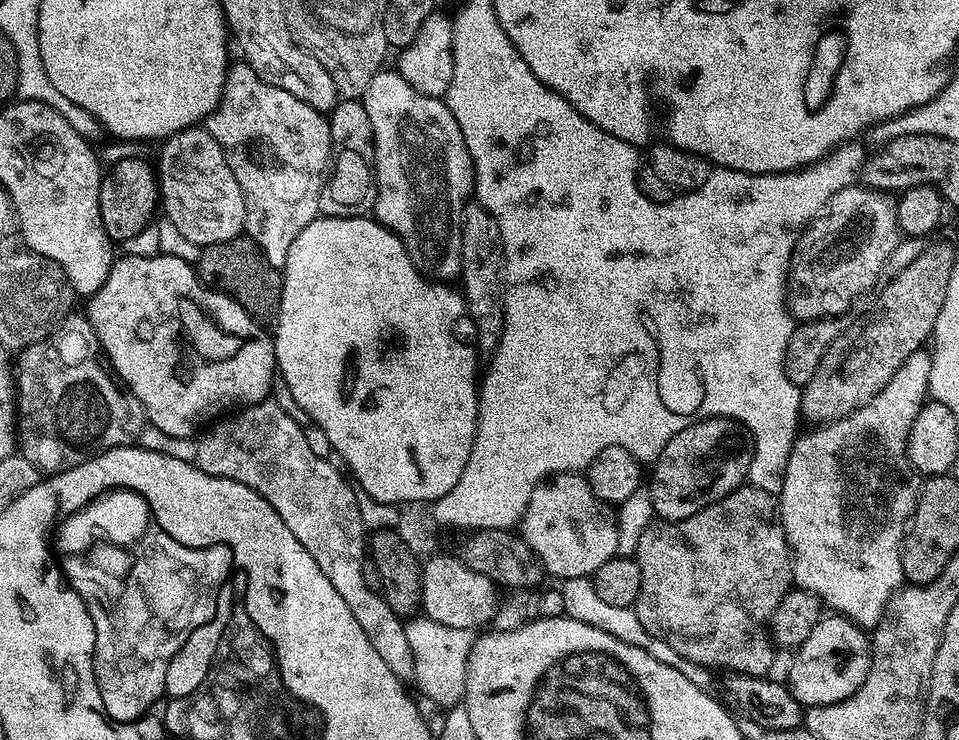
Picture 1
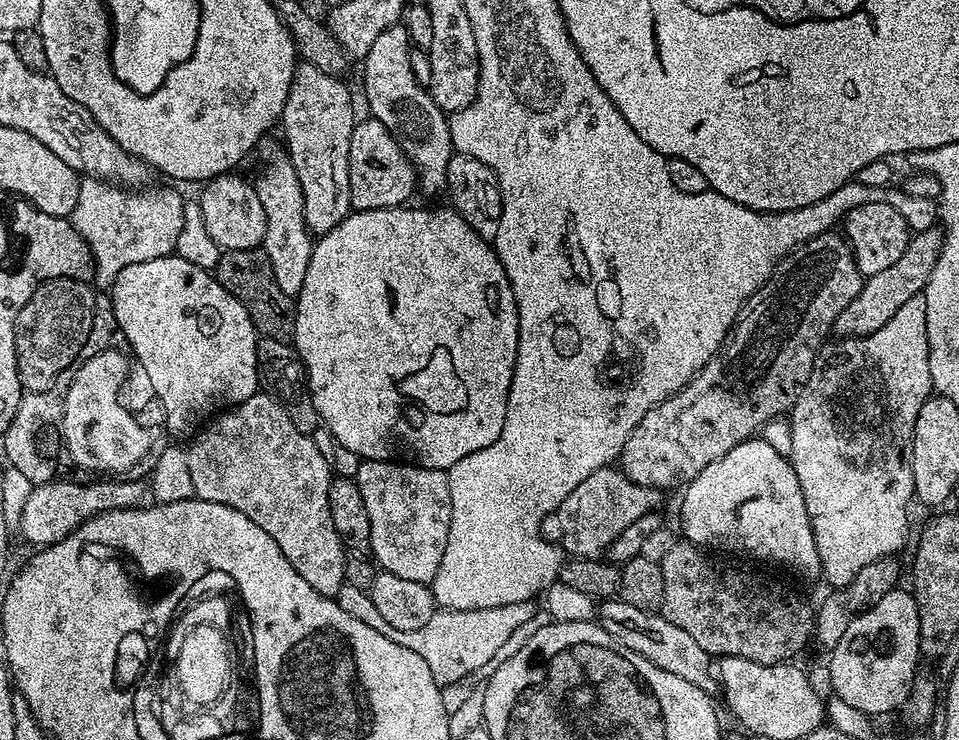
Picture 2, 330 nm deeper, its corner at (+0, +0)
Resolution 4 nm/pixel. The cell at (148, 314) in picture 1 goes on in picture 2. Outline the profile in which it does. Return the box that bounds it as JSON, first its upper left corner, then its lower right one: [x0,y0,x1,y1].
[110,254,258,438]

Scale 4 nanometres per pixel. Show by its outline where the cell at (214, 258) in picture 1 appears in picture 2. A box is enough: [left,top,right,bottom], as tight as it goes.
[214,247,296,340]

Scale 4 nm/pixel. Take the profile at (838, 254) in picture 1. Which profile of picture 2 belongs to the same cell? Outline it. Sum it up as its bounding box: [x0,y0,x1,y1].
[618,231,862,490]

